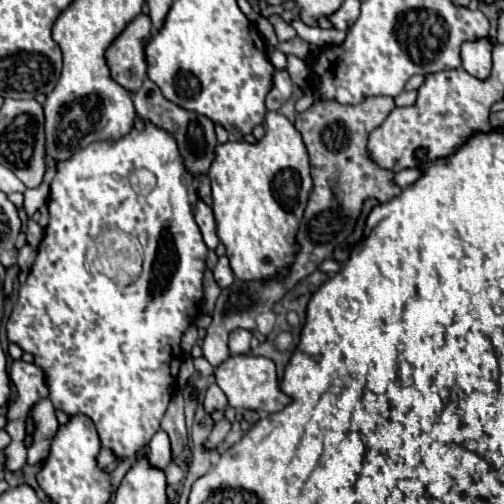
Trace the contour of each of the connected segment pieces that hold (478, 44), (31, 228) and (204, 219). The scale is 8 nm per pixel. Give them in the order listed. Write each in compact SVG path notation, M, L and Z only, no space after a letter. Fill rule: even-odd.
M479 39L475 43L463 43L461 47L461 59L463 59L463 69L485 81L491 75L491 43L489 39Z
M29 221L27 223L27 243L37 247L41 243L41 239L43 239L43 229L35 221Z
M201 199L195 205L195 221L201 229L203 241L209 249L215 249L219 245L219 237L215 233L215 217L213 217L213 209L209 205L205 205Z

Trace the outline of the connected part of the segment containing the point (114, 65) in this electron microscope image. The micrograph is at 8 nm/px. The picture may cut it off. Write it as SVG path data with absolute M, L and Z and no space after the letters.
M137 15L125 31L107 49L107 63L111 67L113 79L129 91L137 91L147 77L145 67L145 43L151 39L151 19L149 15Z

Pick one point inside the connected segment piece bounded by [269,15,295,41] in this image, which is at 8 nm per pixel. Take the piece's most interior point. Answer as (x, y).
(285, 32)

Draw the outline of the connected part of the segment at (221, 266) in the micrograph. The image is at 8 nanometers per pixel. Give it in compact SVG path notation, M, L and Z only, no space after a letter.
M219 257L219 263L217 263L217 267L215 267L213 275L215 275L215 281L217 281L217 285L219 285L221 289L229 287L229 285L235 281L235 277L233 277L233 271L231 271L231 267L229 267L229 259L227 259L227 257Z

